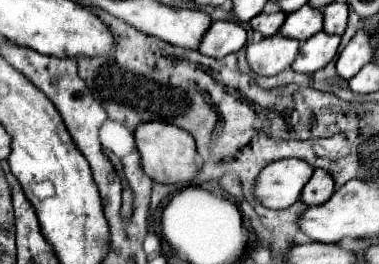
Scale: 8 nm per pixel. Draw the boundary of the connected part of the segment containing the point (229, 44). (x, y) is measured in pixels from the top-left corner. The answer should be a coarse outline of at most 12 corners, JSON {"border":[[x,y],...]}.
{"border":[[214,21],[198,51],[224,57],[246,45],[236,21]]}

